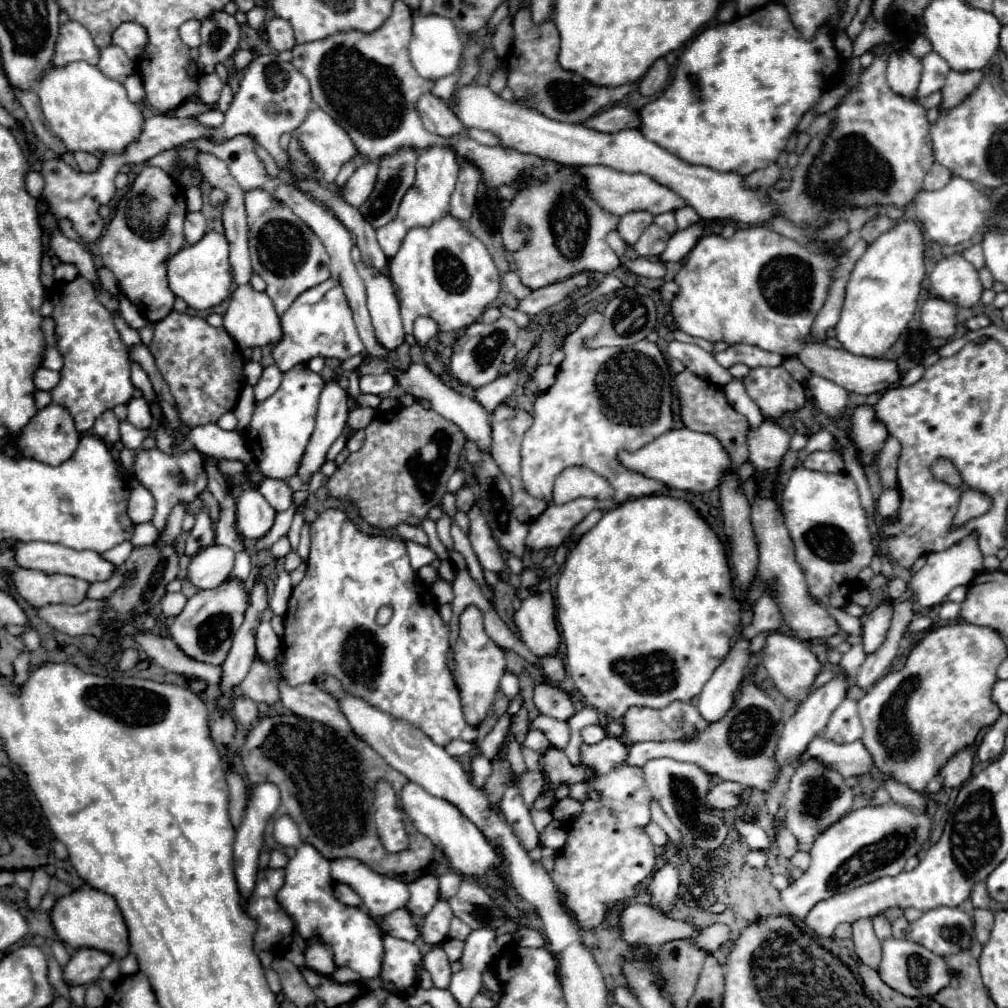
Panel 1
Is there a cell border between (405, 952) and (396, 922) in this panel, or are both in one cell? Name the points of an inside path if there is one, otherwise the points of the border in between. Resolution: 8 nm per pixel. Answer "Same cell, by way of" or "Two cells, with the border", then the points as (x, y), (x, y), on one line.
Two cells, with the border (381, 927), (384, 927), (385, 931), (388, 931), (392, 936), (396, 936), (396, 938), (413, 943), (418, 942)

